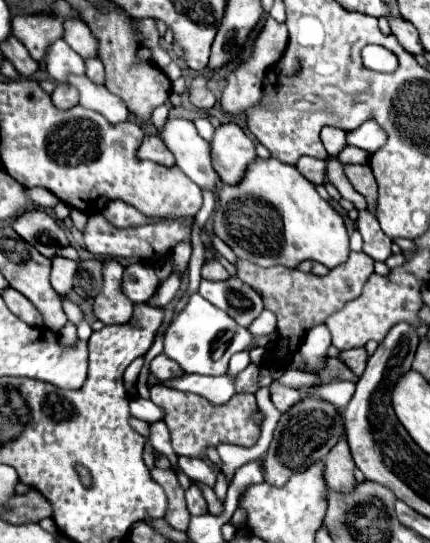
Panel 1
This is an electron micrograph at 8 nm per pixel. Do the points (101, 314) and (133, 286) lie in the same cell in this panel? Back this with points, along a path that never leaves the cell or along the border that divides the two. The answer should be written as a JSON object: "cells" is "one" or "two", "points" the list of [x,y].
{"cells":"two","points":[[125,268],[121,289],[124,291],[124,294],[130,300],[133,300],[135,302],[135,304]]}

